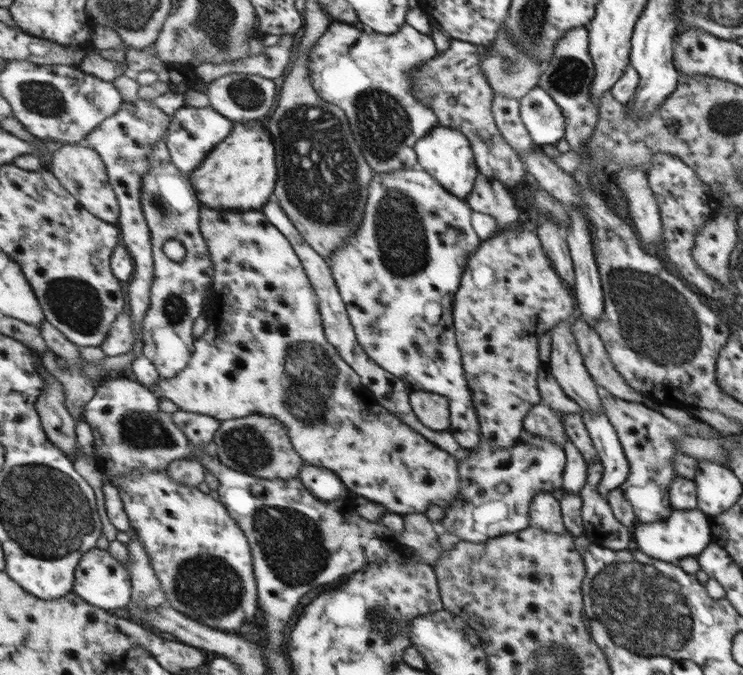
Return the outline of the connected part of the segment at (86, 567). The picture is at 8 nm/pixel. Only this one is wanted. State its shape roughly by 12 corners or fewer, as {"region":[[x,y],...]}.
{"region":[[109,549],[80,561],[75,592],[93,606],[129,609],[131,570]]}

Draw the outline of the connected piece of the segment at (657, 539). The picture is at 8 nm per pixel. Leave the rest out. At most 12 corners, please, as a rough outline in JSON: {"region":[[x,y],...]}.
{"region":[[673,510],[632,529],[638,550],[678,562],[714,541],[710,516]]}

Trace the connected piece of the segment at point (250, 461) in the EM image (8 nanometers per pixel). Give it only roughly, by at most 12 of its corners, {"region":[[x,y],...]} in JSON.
{"region":[[278,418],[222,421],[221,462],[268,480],[305,465]]}

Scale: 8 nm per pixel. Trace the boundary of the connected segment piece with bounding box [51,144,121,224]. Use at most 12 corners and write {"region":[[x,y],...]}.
{"region":[[57,147],[51,168],[92,214],[118,224],[119,194],[99,151]]}

